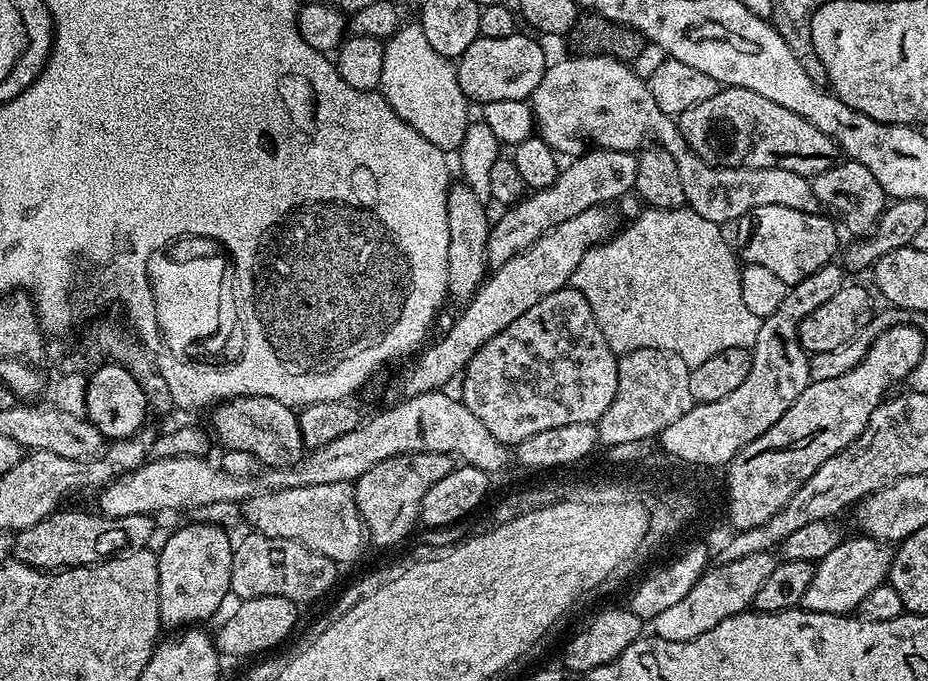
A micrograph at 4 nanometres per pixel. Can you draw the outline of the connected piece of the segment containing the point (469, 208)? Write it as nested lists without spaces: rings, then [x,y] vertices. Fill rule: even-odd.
[[[459,182],[449,187],[447,194],[447,225],[450,229],[450,250],[448,260],[448,282],[446,285],[449,295],[461,300],[469,299],[480,287],[487,275],[486,265],[487,240],[491,230],[491,219],[483,206],[481,196],[473,191],[469,184]]]

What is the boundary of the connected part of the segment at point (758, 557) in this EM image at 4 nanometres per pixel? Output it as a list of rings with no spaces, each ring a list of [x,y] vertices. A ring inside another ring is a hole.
[[[771,551],[755,552],[734,562],[717,563],[709,567],[700,575],[698,582],[688,584],[685,592],[681,591],[669,608],[651,620],[651,635],[666,642],[690,642],[690,638],[699,638],[701,634],[706,634],[706,630],[714,630],[718,622],[726,622],[726,618],[749,611],[758,590],[777,566],[777,557],[772,555]]]

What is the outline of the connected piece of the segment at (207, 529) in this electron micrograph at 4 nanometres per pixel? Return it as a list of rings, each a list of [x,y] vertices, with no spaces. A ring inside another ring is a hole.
[[[184,524],[177,532],[172,532],[168,536],[168,541],[161,548],[158,548],[156,561],[158,562],[158,610],[160,611],[161,625],[168,624],[184,624],[183,626],[196,626],[200,620],[208,620],[220,607],[224,604],[224,599],[229,599],[232,583],[230,582],[230,574],[232,573],[232,553],[234,551],[234,540],[231,540],[222,529],[216,524]]]

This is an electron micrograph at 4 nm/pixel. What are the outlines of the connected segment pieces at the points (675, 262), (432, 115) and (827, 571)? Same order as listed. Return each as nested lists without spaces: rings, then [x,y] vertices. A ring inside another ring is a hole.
[[[687,206],[667,210],[652,210],[649,213],[648,217],[638,217],[629,228],[621,227],[615,235],[605,240],[604,243],[589,248],[582,258],[582,262],[578,262],[570,281],[571,287],[577,288],[586,298],[586,302],[590,302],[590,310],[602,330],[606,342],[612,347],[612,351],[623,354],[633,352],[638,348],[665,348],[674,354],[678,354],[688,364],[688,367],[693,369],[702,366],[702,362],[706,362],[706,358],[714,358],[714,354],[718,354],[722,350],[730,350],[731,348],[751,349],[758,338],[761,317],[755,316],[753,312],[748,310],[746,302],[742,300],[741,265],[736,264],[736,256],[732,253],[727,238],[720,233],[723,232],[721,225],[715,224],[710,218],[702,218],[702,214],[698,214],[693,208]]]
[[[419,22],[401,23],[399,30],[387,37],[379,91],[398,116],[414,126],[422,138],[434,142],[446,154],[459,149],[470,123],[470,101],[458,82],[456,64],[430,46]]]
[[[856,534],[853,540],[852,537],[844,539],[815,565],[810,586],[806,586],[803,607],[809,612],[851,613],[872,590],[887,581],[892,553],[893,549],[885,541],[876,540],[872,536]]]

